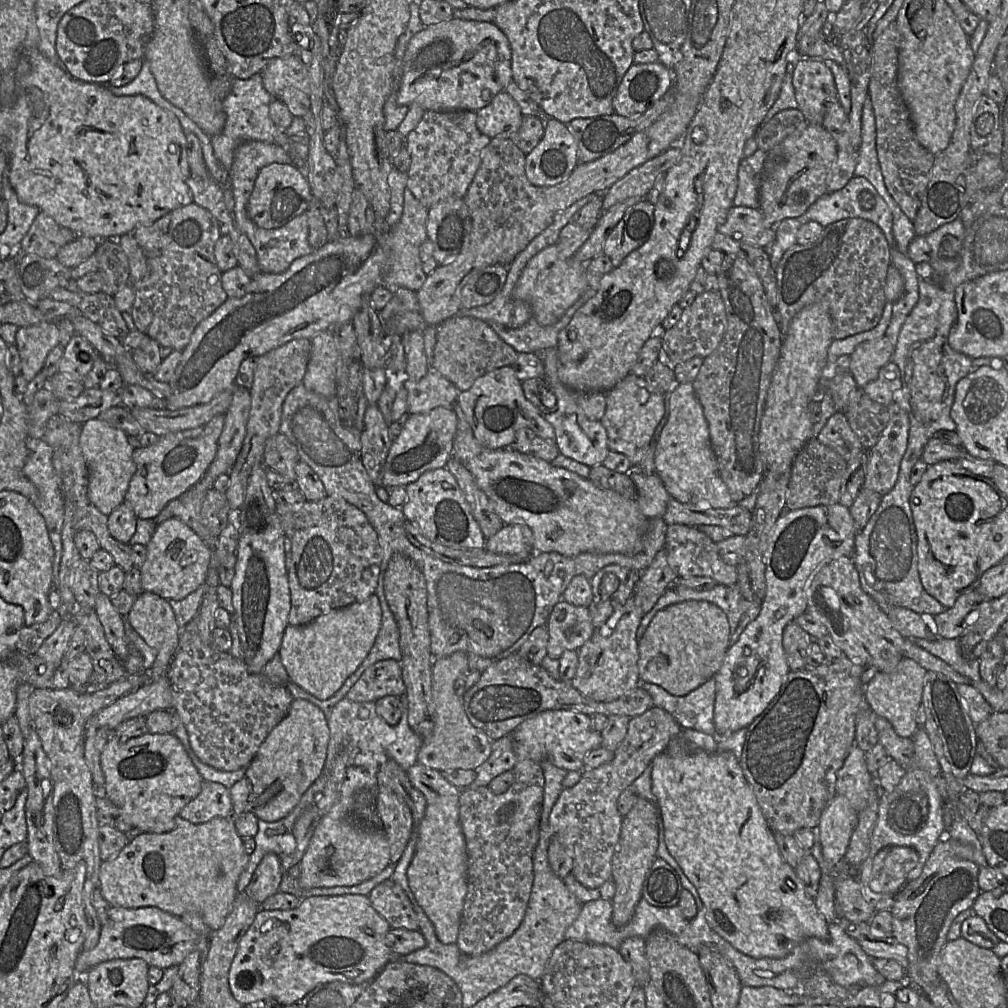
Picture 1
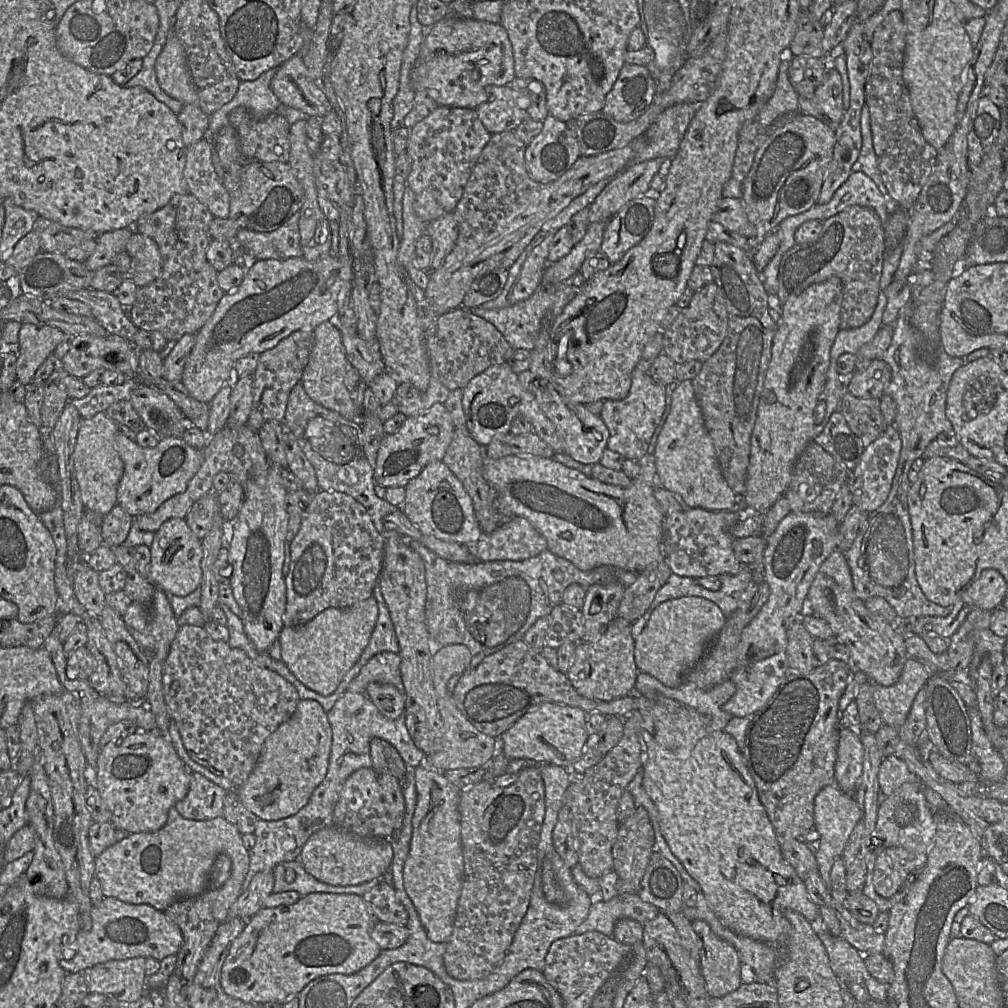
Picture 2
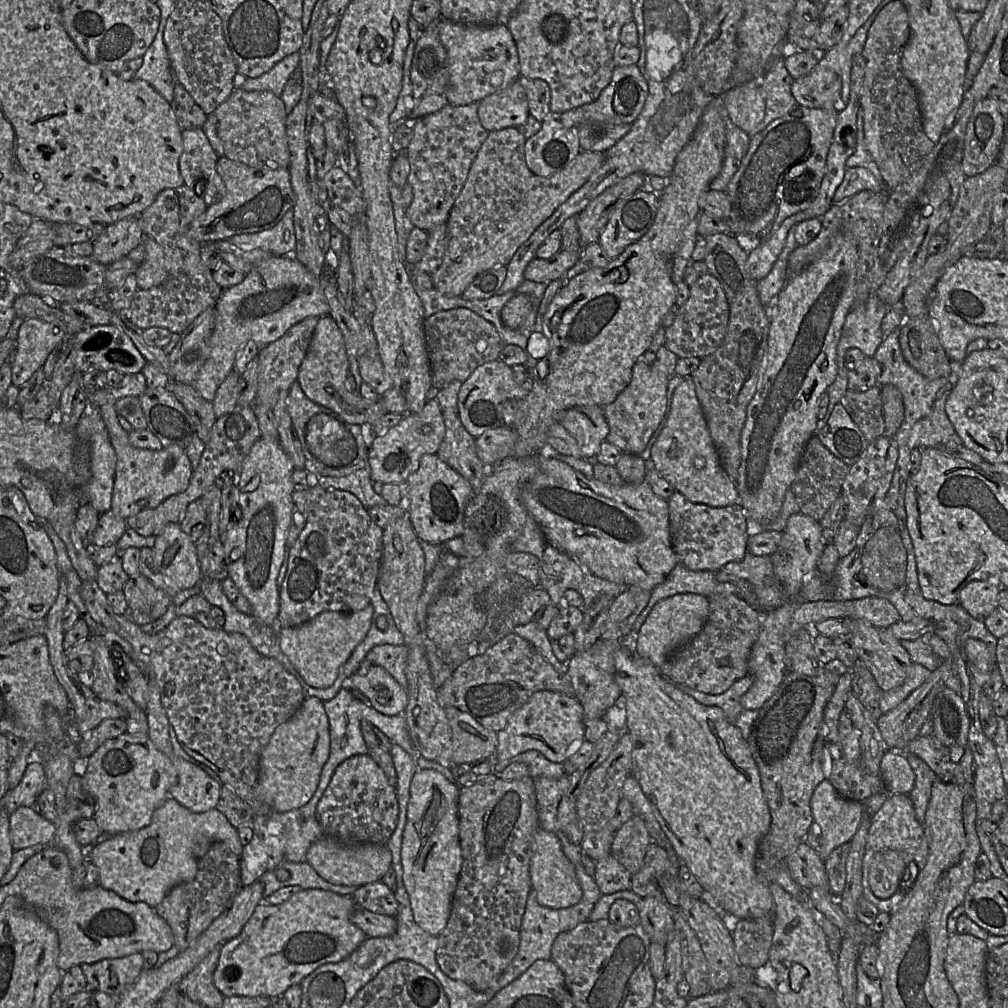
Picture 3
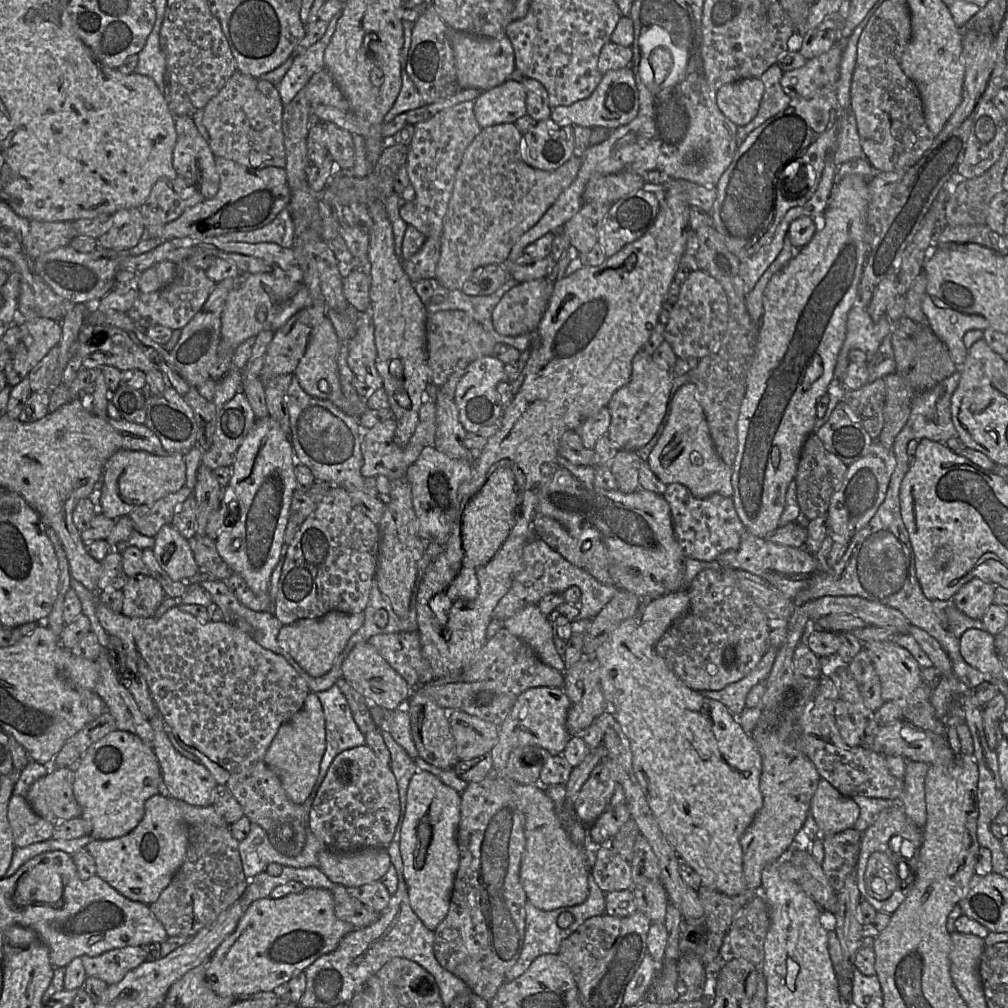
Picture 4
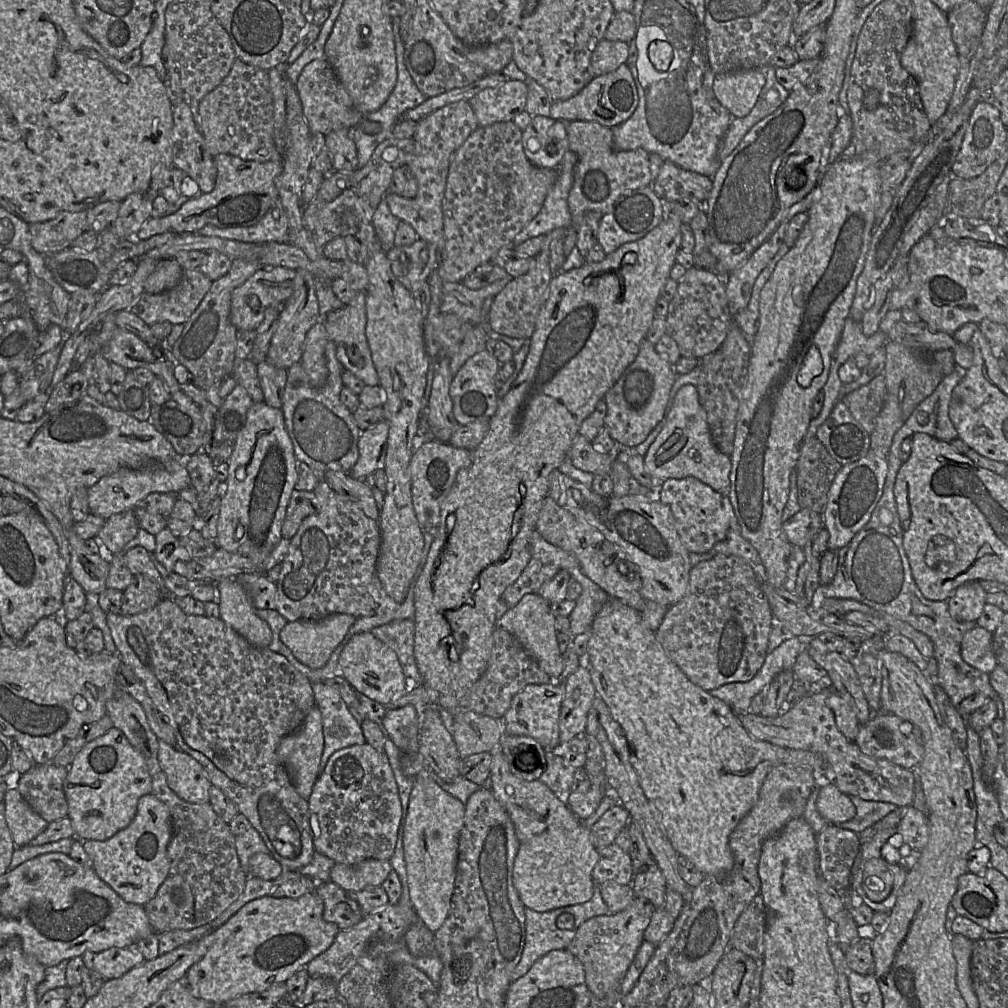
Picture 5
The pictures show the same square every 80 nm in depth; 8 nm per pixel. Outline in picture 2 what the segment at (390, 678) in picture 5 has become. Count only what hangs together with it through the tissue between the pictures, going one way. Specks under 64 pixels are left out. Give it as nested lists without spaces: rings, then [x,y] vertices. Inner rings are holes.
[[[372,682],[365,694],[388,719],[396,719],[405,712],[405,695],[392,684]]]

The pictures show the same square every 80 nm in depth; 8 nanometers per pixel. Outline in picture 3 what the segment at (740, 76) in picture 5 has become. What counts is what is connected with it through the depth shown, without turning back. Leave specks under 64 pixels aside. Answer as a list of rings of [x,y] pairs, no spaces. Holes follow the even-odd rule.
[[[757,81],[727,90],[722,97],[730,120],[744,132],[749,133],[763,120],[765,101]]]

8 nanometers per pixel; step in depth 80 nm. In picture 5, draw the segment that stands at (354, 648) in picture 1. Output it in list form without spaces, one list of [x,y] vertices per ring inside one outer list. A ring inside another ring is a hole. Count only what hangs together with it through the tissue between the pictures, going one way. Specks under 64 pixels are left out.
[[[342,613],[319,620],[296,620],[284,626],[280,639],[303,664],[320,669],[326,665],[355,621],[355,616]]]

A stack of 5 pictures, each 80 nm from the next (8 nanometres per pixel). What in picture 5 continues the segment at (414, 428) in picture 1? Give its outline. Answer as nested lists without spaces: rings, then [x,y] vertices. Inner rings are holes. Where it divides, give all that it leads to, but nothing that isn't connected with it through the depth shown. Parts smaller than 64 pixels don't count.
[[[382,421],[362,431],[358,440],[359,458],[350,471],[352,478],[364,478],[385,467],[389,424]]]

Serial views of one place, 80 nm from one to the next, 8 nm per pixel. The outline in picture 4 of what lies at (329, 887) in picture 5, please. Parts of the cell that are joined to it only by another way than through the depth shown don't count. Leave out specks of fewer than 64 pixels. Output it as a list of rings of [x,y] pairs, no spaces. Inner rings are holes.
[[[336,885],[332,888],[331,894],[334,900],[335,915],[355,928],[367,927],[379,918],[378,912],[354,898],[344,886]]]

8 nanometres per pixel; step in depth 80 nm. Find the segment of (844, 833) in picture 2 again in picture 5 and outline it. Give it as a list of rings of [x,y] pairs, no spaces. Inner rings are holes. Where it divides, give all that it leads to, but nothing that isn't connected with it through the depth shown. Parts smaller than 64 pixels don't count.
[[[821,782],[816,808],[819,814],[833,825],[847,822],[856,814],[856,807],[849,796],[829,782]]]

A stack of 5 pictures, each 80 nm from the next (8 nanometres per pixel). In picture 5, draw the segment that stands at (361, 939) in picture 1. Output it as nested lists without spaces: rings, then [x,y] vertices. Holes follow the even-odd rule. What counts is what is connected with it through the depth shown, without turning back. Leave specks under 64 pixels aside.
[[[315,892],[299,898],[267,895],[248,902],[213,930],[214,941],[208,951],[188,969],[186,978],[193,994],[211,1002],[225,1003],[285,982],[327,950],[340,931],[336,924],[323,919],[323,910],[323,900]]]

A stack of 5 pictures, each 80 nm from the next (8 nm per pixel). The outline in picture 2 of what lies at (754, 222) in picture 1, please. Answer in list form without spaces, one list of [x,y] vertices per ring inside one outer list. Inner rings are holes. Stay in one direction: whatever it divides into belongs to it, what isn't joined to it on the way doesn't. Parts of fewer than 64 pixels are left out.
[[[723,196],[718,202],[712,220],[748,239],[753,239],[757,236],[757,229],[748,220],[744,203],[741,199]]]

